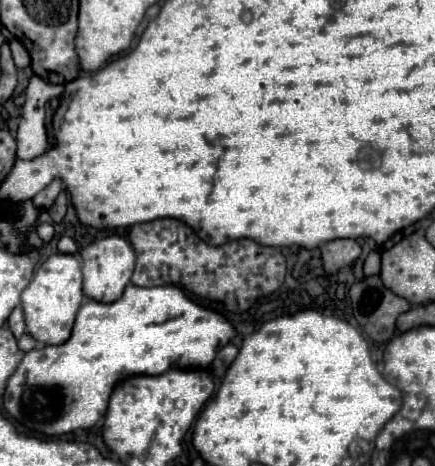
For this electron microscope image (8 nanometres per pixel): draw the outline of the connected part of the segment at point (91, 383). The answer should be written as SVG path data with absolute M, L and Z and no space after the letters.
M129 284L123 296L111 304L89 300L77 312L73 334L59 346L29 350L19 368L9 376L3 394L3 406L15 422L33 422L33 432L59 436L77 428L91 428L109 406L115 386L129 376L157 376L169 368L207 368L217 352L233 338L233 326L217 312L205 310L177 286L141 288Z

